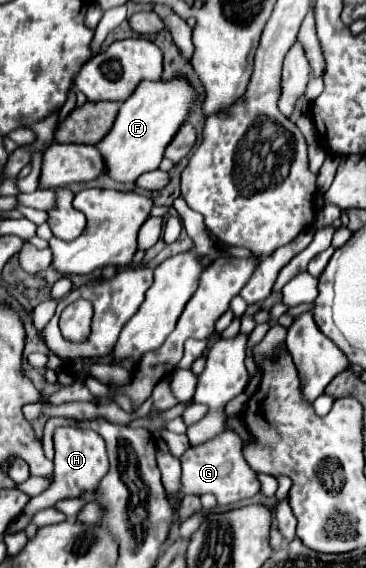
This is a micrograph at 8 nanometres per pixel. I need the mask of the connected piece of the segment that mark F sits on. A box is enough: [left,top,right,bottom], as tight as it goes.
[98,76,198,182]

